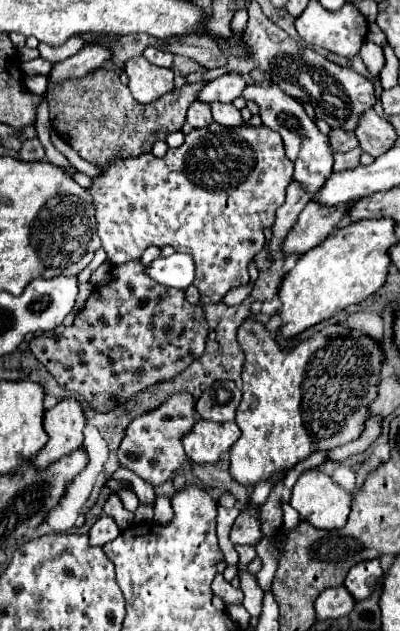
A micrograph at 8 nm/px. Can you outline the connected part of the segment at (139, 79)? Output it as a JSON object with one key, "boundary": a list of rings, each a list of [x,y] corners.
{"boundary":[[[143,56],[125,62],[129,76],[129,90],[141,104],[149,104],[173,90],[173,70],[149,64]]]}

